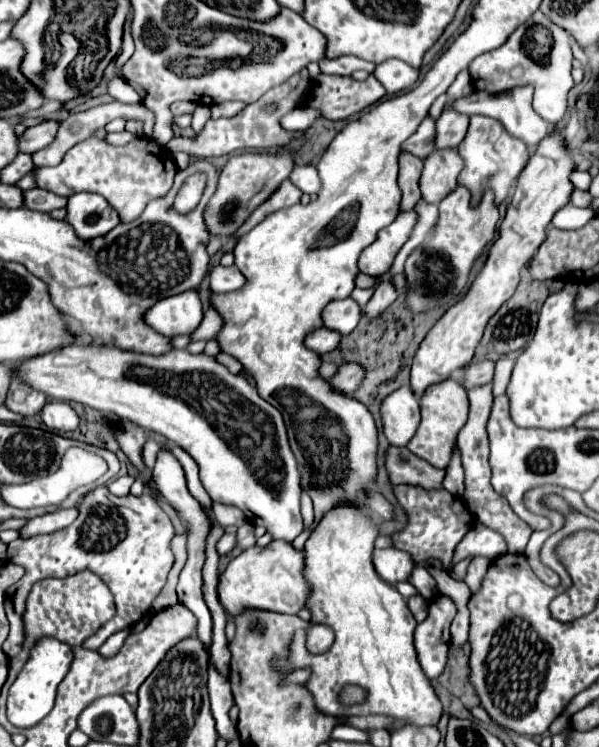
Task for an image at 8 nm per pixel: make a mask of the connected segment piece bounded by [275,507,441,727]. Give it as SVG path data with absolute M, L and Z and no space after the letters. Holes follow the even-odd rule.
M341 507L341 511L329 511L321 519L317 531L305 543L305 577L313 587L307 607L311 609L313 625L327 625L335 633L335 641L327 653L313 655L307 651L307 631L295 631L295 639L289 647L289 661L277 663L279 671L311 667L313 677L307 687L313 689L313 697L321 711L331 715L373 715L383 713L397 719L395 727L405 723L435 725L441 715L441 703L425 679L415 647L413 631L417 627L405 599L395 587L385 585L373 567L373 541L379 527L371 521L371 515L357 511L357 507ZM343 685L361 685L367 689L367 701L357 707L343 707L337 697Z

